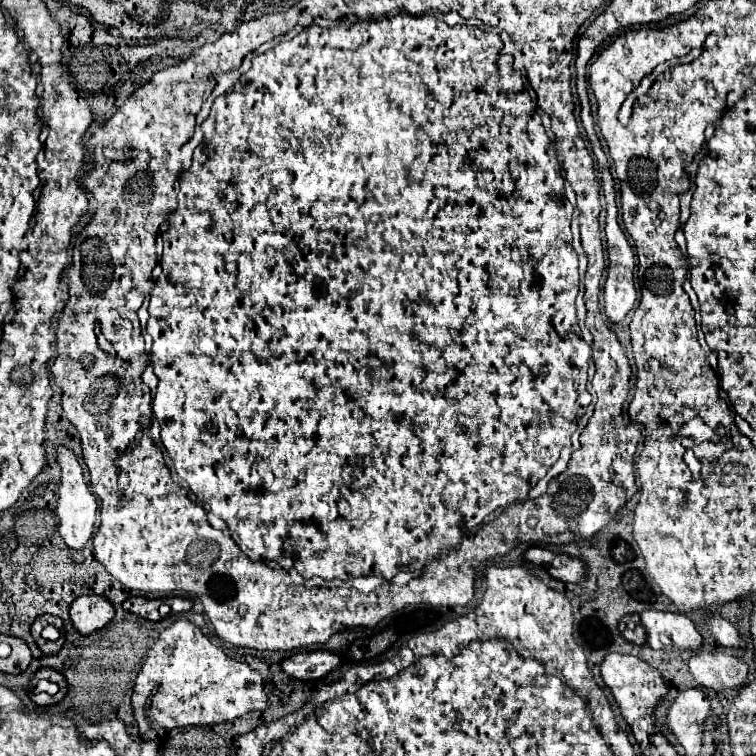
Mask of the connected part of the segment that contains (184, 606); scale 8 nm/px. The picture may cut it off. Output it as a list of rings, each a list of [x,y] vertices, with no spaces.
[[[181,596],[167,598],[167,604],[171,606],[171,612],[187,612],[193,606],[193,602],[189,598],[181,598]]]

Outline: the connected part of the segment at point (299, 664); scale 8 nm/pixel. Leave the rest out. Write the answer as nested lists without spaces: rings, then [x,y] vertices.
[[[299,652],[283,662],[285,674],[299,680],[323,680],[327,674],[343,664],[343,656],[333,656],[331,652]]]

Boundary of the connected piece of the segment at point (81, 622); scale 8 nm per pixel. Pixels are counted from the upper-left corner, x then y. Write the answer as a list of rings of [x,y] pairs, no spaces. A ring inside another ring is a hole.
[[[81,596],[71,604],[71,620],[77,632],[91,634],[115,616],[115,608],[103,596]]]

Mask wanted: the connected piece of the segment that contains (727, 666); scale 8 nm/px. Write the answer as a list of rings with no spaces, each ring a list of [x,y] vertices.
[[[699,650],[689,658],[689,668],[697,684],[711,688],[711,690],[729,690],[741,688],[747,684],[749,666],[731,654],[725,652],[705,652]]]

